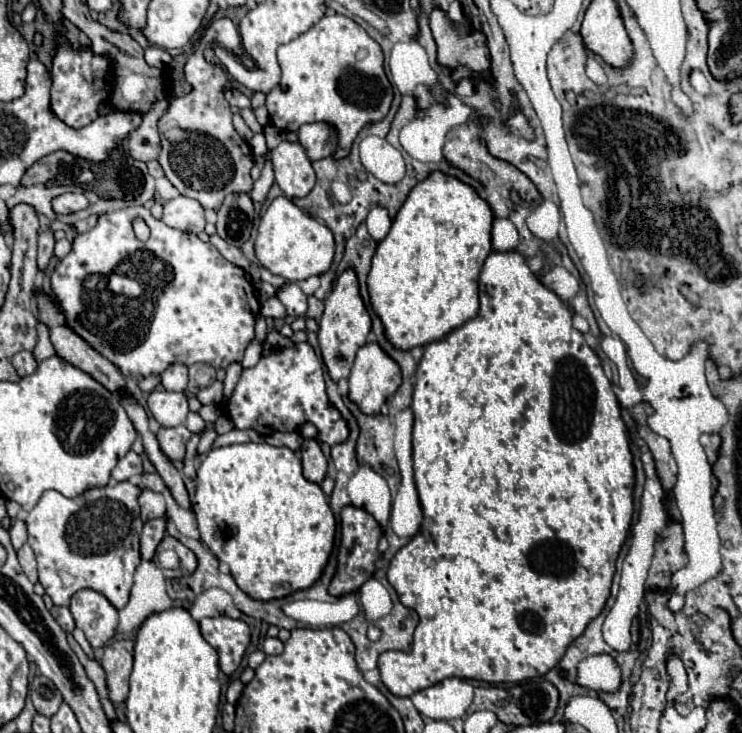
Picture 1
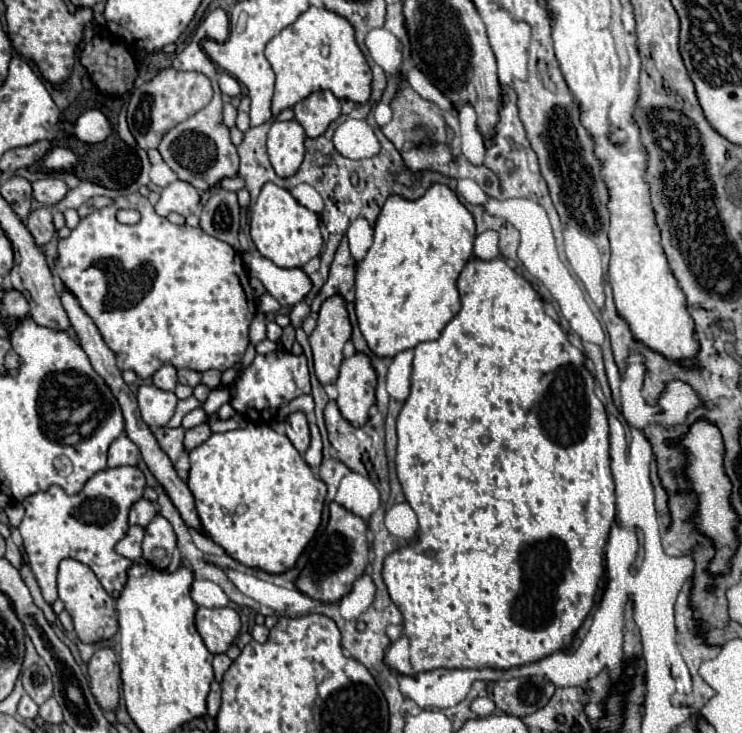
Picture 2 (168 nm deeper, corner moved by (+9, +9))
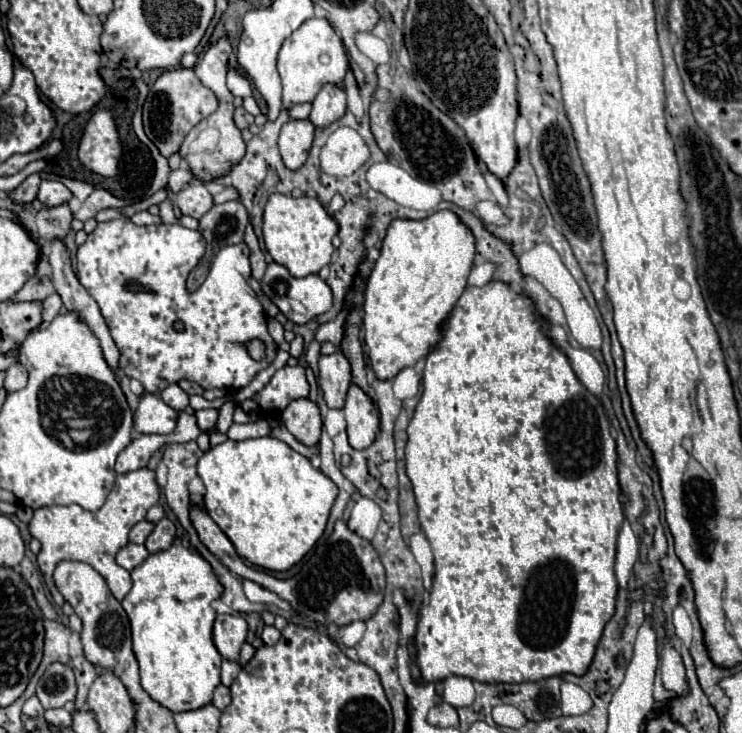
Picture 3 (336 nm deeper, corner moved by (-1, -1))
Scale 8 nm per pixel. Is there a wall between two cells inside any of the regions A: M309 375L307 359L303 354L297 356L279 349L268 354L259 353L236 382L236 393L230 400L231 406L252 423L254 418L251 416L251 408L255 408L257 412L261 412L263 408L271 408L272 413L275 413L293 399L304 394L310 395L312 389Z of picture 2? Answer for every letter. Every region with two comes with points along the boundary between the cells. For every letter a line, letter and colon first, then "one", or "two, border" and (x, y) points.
A: one

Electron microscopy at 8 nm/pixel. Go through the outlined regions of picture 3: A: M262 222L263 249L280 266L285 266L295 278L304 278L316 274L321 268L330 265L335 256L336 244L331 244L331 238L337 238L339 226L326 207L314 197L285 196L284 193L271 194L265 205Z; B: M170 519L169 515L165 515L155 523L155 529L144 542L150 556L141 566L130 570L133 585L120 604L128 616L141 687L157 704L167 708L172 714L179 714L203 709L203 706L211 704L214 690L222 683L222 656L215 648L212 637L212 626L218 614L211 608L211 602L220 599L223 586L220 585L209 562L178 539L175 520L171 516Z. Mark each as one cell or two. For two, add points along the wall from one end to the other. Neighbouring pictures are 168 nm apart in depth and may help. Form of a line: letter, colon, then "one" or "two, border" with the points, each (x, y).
A: one
B: two, border (177, 539), (166, 549), (150, 554)

